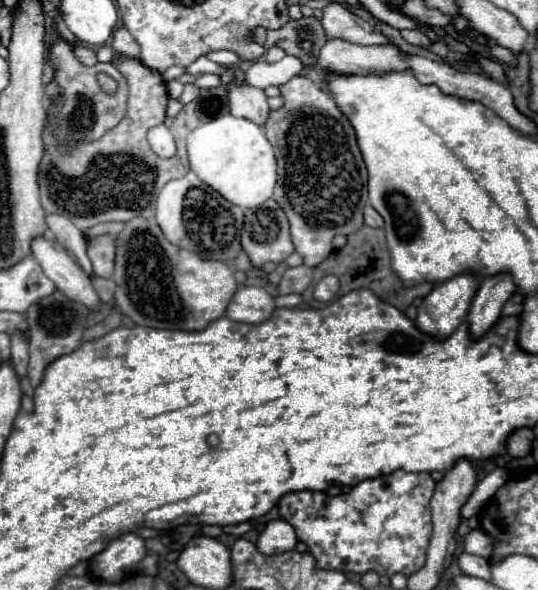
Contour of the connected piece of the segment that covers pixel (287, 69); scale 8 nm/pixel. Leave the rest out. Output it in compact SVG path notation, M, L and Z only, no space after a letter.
M286 55L282 61L268 65L266 61L254 61L248 67L248 75L246 75L246 83L266 89L270 85L284 85L286 81L290 81L294 75L298 75L302 71L302 63L296 57Z

